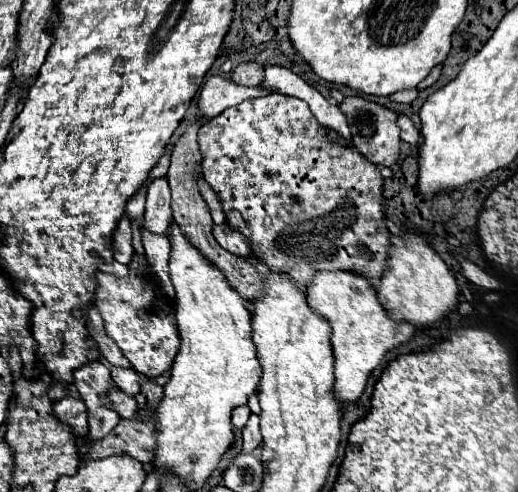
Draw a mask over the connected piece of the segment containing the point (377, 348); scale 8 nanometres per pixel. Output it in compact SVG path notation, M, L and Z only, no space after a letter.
M325 270L315 274L307 288L307 304L331 326L331 348L335 356L333 396L341 406L355 402L363 394L371 372L379 366L383 356L399 344L409 342L415 332L411 326L399 326L383 314L383 308L375 298L375 288L359 274L335 274Z

